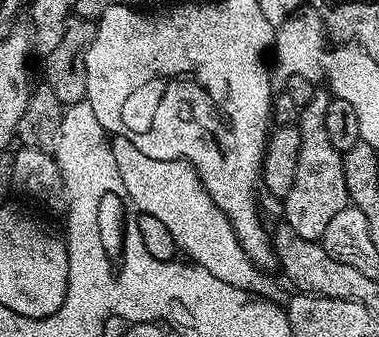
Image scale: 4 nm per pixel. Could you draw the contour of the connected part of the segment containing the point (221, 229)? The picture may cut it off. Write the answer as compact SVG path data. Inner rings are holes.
M115 137L110 147L112 156L116 156L116 168L120 168L120 180L124 180L130 201L141 213L156 216L156 220L161 220L168 227L179 251L193 265L212 272L216 280L224 280L224 284L232 284L232 288L247 290L249 294L266 298L269 302L282 304L287 301L287 287L277 286L269 273L259 270L252 260L248 260L244 248L240 248L240 240L236 240L236 232L228 216L216 208L198 171L189 162L183 162L181 158L152 160L152 156L144 156L144 152L140 152L140 148L127 138Z

